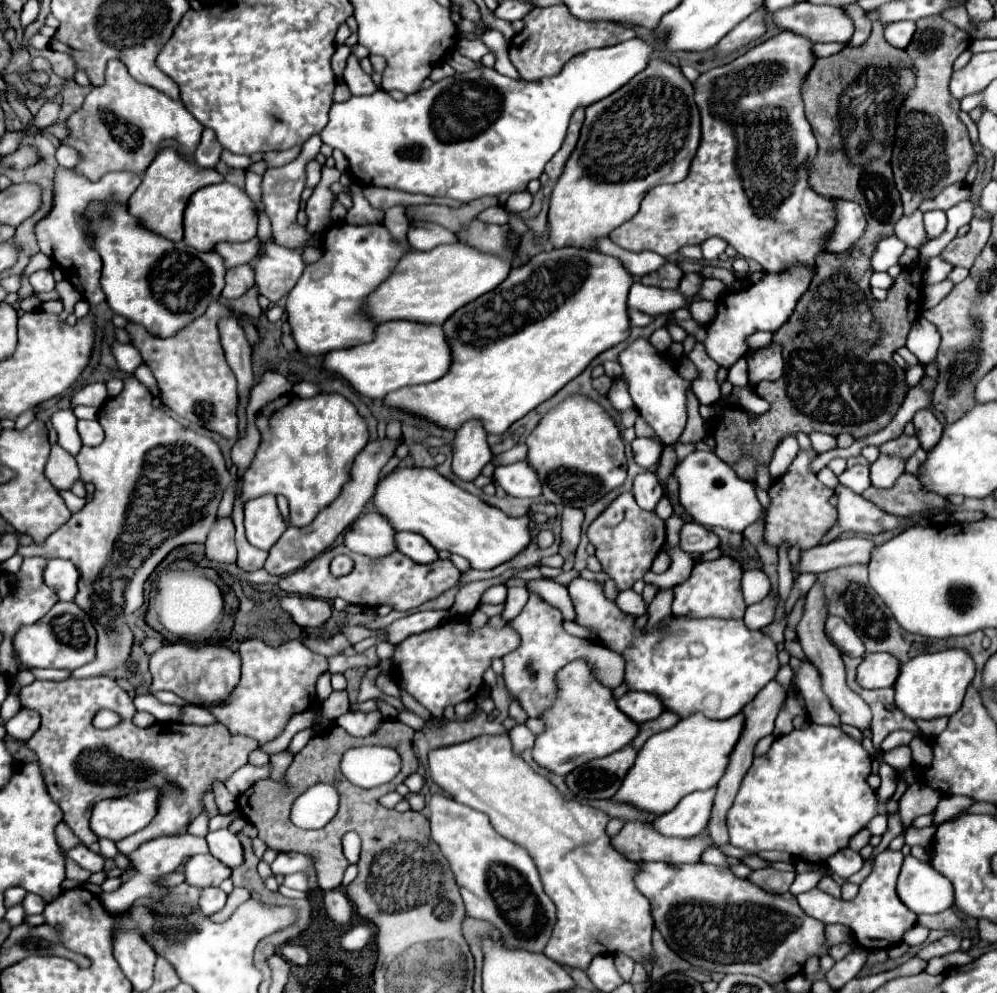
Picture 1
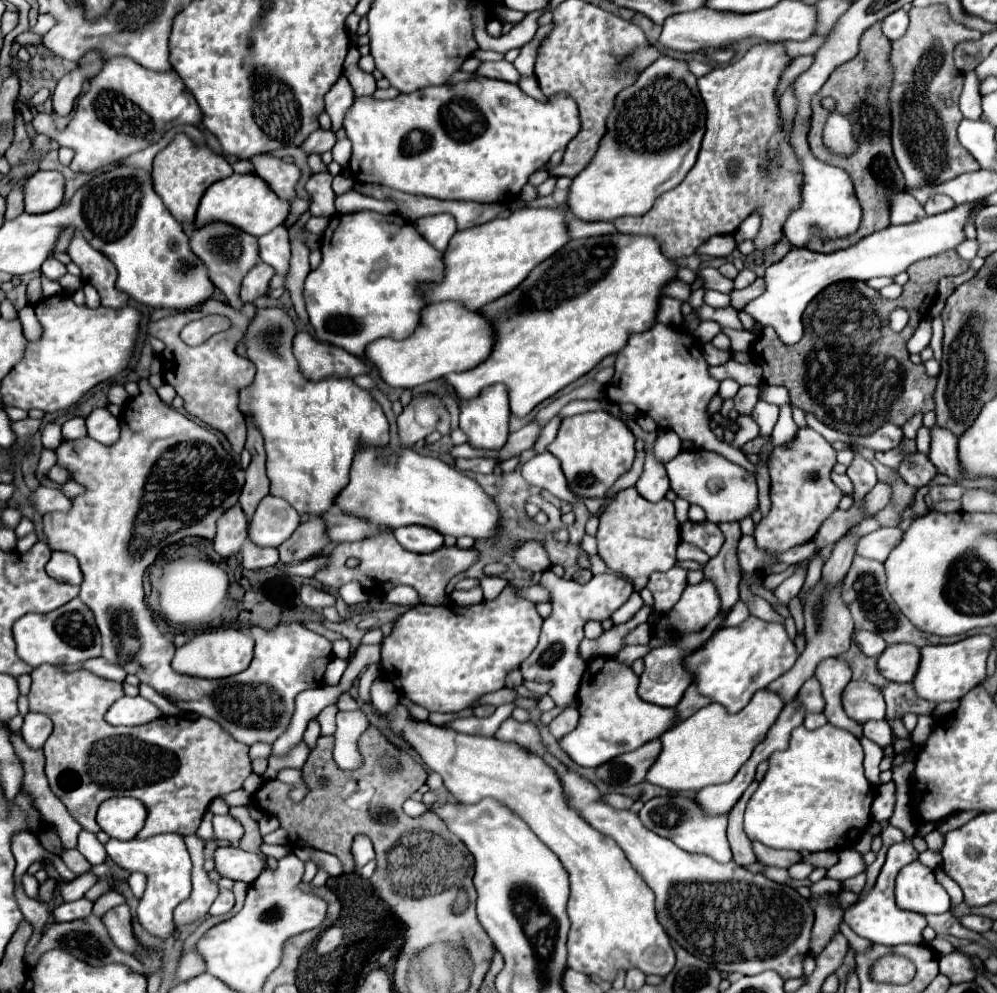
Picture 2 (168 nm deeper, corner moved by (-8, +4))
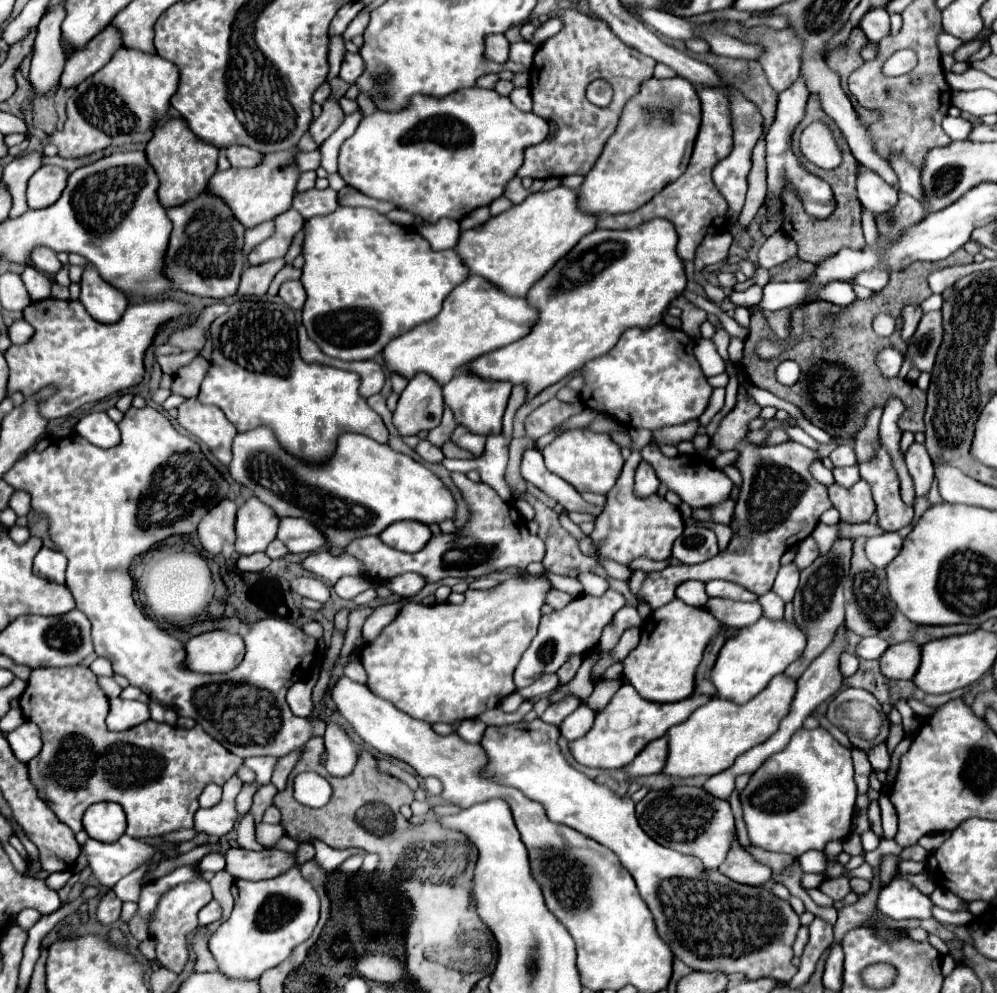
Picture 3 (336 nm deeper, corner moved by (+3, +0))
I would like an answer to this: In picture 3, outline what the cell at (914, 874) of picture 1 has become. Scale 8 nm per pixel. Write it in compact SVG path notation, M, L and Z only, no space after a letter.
M894 878L878 896L878 910L892 920L932 918L932 900L912 882Z

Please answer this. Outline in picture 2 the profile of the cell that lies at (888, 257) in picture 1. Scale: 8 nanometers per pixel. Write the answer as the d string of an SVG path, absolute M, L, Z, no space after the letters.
M981 200L959 204L947 212L925 216L923 220L915 224L901 224L901 226L889 226L879 232L873 232L859 240L857 244L835 250L829 254L823 252L811 252L805 248L791 250L781 262L771 264L765 272L767 292L759 298L751 300L743 310L751 314L757 322L763 326L771 326L783 344L795 344L803 336L803 324L801 316L807 308L807 304L827 286L845 282L845 280L857 280L867 282L877 276L897 276L905 272L913 262L937 256L947 250L955 250L961 242L965 242L965 224L973 218L973 214L981 208Z

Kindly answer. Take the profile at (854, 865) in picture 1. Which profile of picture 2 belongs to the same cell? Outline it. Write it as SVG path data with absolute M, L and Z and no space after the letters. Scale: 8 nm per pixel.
M841 850L839 862L827 870L827 878L835 878L835 880L843 882L851 876L857 876L863 870L865 870L865 864L857 850Z

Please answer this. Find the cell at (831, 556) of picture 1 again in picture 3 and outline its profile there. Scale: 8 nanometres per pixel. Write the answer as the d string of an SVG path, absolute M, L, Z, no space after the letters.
M886 532L882 536L870 538L864 546L868 560L876 566L876 568L884 568L892 556L896 556L896 552L900 552L902 548L902 538L898 532Z

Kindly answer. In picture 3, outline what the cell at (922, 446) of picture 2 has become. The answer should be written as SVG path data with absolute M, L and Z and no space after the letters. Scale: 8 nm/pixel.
M914 442L908 448L906 464L908 464L910 476L916 486L916 496L926 496L926 492L930 490L930 484L934 480L934 470L932 470L932 460L930 460L924 444Z

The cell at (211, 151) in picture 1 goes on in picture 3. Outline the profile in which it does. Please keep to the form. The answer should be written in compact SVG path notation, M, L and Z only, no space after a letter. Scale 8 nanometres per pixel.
M86 264L84 266L84 274L82 274L82 294L80 294L80 302L84 304L84 308L88 310L88 314L104 324L112 324L118 322L128 306L126 296L112 288L108 282L104 282L98 274L98 270L94 268L94 264Z

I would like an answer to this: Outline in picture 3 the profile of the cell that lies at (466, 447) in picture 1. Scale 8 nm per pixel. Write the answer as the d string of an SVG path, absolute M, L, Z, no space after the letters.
M460 368L456 376L442 388L442 394L444 394L444 404L454 412L458 426L464 426L478 436L496 436L502 430L502 416L506 410L510 390L512 390L510 382L480 380L476 376L468 376L468 372Z

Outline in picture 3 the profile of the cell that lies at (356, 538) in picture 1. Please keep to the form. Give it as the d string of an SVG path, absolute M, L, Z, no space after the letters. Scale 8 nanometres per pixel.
M282 518L278 538L288 546L292 554L328 550L328 540L324 540L324 534L310 520L304 518Z

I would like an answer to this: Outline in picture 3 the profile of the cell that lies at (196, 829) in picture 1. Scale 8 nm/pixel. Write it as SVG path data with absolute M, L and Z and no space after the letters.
M198 880L198 882L186 882L180 884L176 888L172 888L170 892L166 892L162 896L162 900L158 902L158 910L152 918L150 924L150 934L152 938L158 940L156 946L156 960L164 966L174 970L176 974L184 968L186 960L188 960L188 948L186 948L186 934L190 934L196 926L198 926L198 910L204 908L208 902L212 900L212 890L208 886L206 880Z

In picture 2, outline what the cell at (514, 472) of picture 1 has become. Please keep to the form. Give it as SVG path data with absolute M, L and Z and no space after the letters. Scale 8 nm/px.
M541 452L523 464L523 478L539 488L549 490L563 502L577 504L581 498L569 488L569 482L561 470L559 460L551 452Z

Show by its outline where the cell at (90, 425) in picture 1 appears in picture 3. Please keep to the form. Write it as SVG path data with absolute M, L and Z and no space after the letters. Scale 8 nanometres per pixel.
M92 412L78 420L76 434L98 448L112 448L120 442L118 426L106 416L106 412Z

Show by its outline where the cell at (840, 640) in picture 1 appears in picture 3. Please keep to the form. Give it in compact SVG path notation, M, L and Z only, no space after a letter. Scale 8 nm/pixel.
M868 636L868 638L862 638L858 642L856 656L864 658L864 660L878 660L886 648L888 648L886 640L882 640L878 636Z

